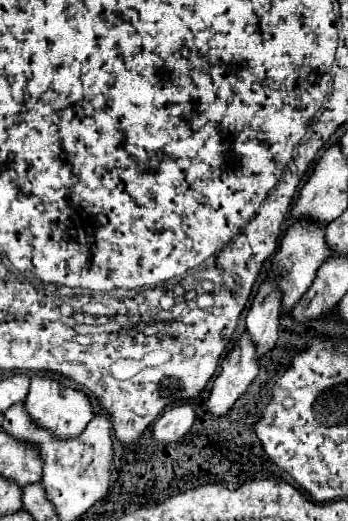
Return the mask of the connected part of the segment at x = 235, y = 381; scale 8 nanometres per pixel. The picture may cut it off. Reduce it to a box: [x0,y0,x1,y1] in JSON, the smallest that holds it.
[206,334,258,416]

